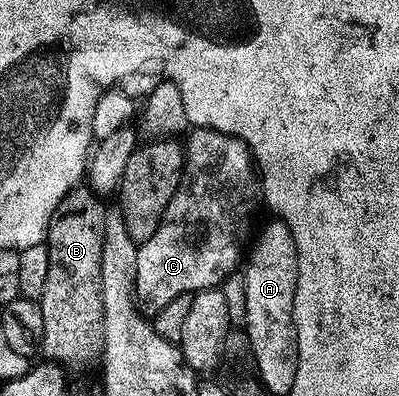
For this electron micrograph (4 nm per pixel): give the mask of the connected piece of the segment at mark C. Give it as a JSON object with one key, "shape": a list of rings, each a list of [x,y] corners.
{"shape":[[[198,128],[194,138],[183,141],[184,179],[174,198],[170,198],[158,230],[154,230],[148,241],[138,247],[136,302],[145,313],[157,314],[180,294],[195,294],[223,285],[225,278],[237,271],[245,251],[244,239],[248,236],[252,215],[262,204],[262,185],[252,151],[245,143],[241,148],[234,148],[236,143],[234,136],[218,130],[214,130],[214,134],[206,134],[206,128]]]}

